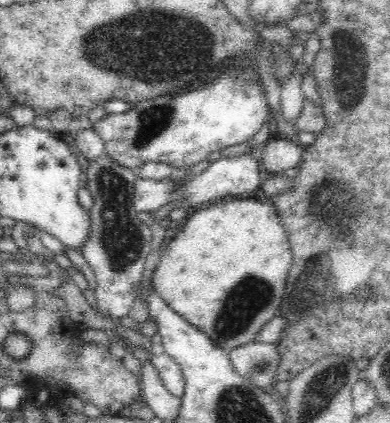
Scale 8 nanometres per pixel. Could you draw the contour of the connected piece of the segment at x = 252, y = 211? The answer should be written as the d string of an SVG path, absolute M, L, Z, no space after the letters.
M250 197L247 199L228 199L196 209L190 218L185 219L170 233L164 247L161 249L160 262L153 271L152 285L174 312L177 312L192 326L206 333L210 339L214 340L214 343L229 353L233 348L241 344L252 342L260 328L270 321L271 318L278 315L282 297L285 295L288 269L292 261L292 251L289 247L286 229L282 226L274 205L268 205Z

